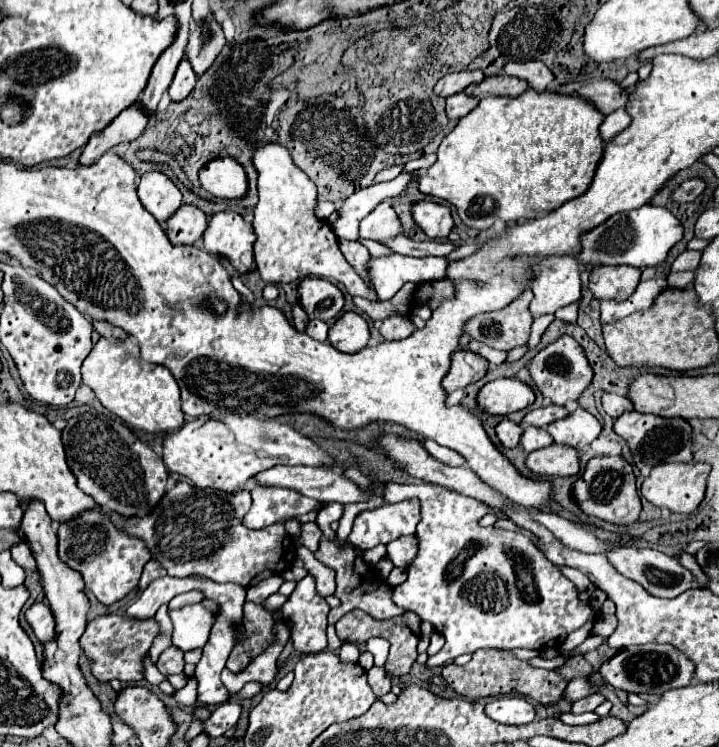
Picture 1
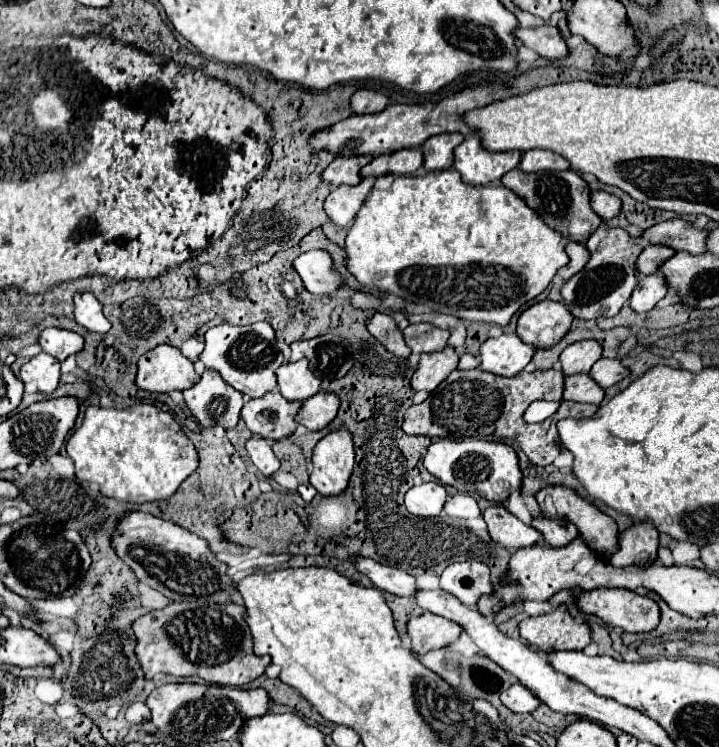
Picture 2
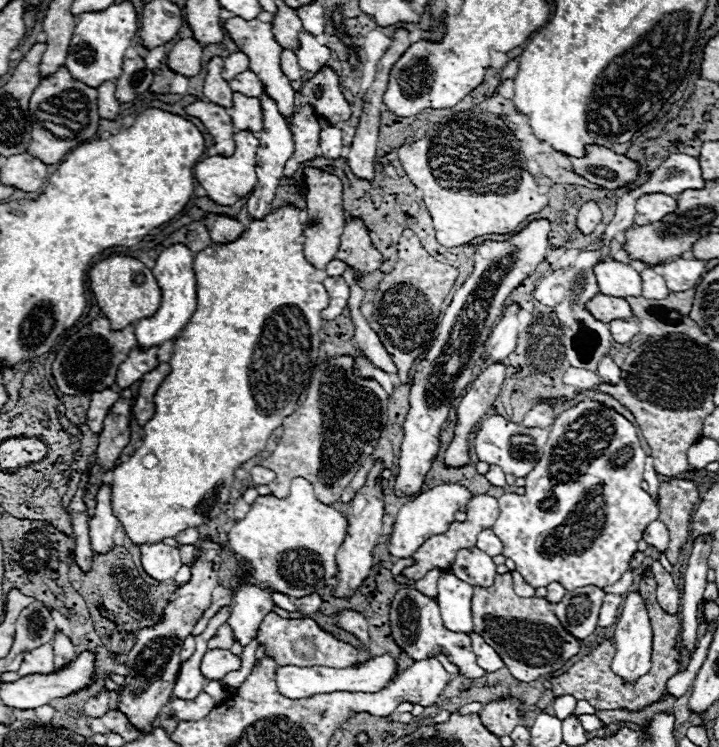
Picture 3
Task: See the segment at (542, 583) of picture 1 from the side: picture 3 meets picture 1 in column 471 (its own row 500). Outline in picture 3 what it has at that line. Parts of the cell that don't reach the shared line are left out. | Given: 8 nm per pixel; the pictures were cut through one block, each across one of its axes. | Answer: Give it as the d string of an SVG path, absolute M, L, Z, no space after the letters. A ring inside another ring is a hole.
M582 400L580 404L564 410L556 422L552 424L550 428L550 438L546 442L546 448L544 448L544 454L542 458L538 460L538 464L534 466L534 470L526 476L526 494L518 496L514 492L506 492L498 498L498 504L500 504L500 516L498 520L494 522L494 534L502 540L504 544L504 556L506 558L512 558L516 562L516 570L524 576L524 580L528 584L532 584L534 588L538 586L548 586L550 582L560 582L566 590L574 590L574 588L580 588L580 586L588 586L588 584L596 584L600 588L608 586L608 584L614 584L616 580L620 580L620 576L628 570L628 564L632 560L632 556L638 552L638 540L642 540L642 532L646 530L646 526L658 518L658 506L656 502L652 500L652 496L642 490L640 482L642 482L642 472L644 472L644 460L646 460L646 454L640 446L640 440L636 436L636 428L624 418L620 416L618 412L610 410L610 408L604 408L602 404L598 402L592 402L592 400Z

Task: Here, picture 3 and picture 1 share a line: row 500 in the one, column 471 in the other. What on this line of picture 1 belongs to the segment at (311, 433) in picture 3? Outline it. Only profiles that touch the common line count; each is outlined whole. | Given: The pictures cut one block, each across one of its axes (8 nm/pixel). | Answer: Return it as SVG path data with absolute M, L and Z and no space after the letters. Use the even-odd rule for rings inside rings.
M528 288L510 306L498 312L478 314L466 324L466 334L496 350L512 350L526 344L534 320L528 310L532 298L534 294Z

